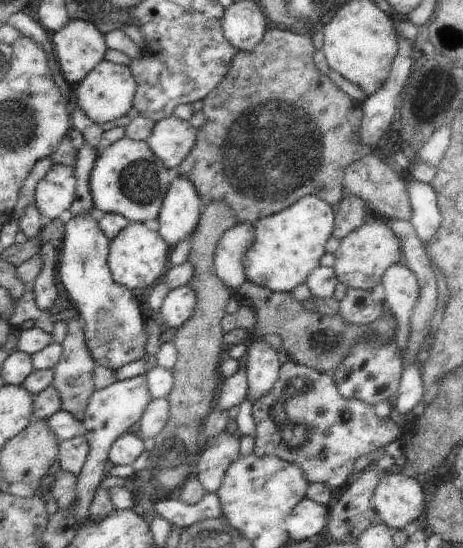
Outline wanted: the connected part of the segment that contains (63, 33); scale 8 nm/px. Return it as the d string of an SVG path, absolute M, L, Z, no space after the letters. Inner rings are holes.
M82 19L69 20L52 37L60 72L69 84L80 84L104 60L105 34Z

